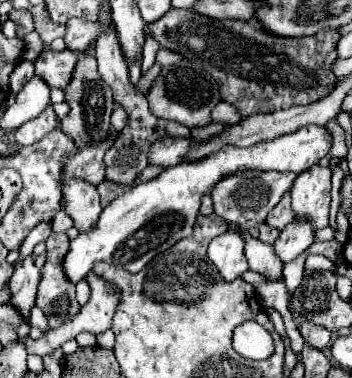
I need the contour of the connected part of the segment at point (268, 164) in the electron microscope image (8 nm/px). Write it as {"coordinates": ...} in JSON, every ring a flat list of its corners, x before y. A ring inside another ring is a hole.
{"coordinates":[[305,125,293,133,275,137,273,141,261,141,247,149,227,145,225,149,221,149,221,153,213,153,213,157,205,157,201,161,185,161,175,167,163,169,161,175,157,175,155,179,135,185,127,193,111,201,103,209,97,227,87,233,79,233,79,237,71,241,69,253,63,261,63,269,73,283,83,279,91,271,95,261,105,261,113,267,123,267,129,273,137,273,155,255,167,251,171,245,193,233,193,223,197,223,203,193,211,193,213,185,217,185,217,181,221,181,225,175,229,177,233,173,245,171,301,173,321,159,329,157,329,151,329,131,321,125]]}

